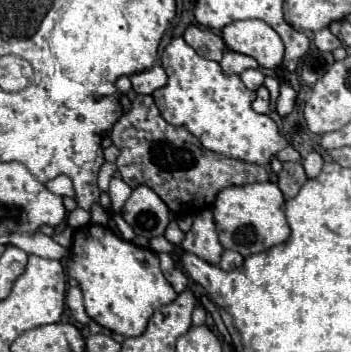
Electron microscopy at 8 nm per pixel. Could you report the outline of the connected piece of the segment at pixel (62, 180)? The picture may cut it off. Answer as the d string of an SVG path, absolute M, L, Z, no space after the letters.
M57 176L57 178L53 178L53 180L49 180L47 184L45 184L51 192L55 192L55 194L59 194L59 196L75 196L75 192L73 192L73 184L71 184L71 180L67 178L67 176Z

